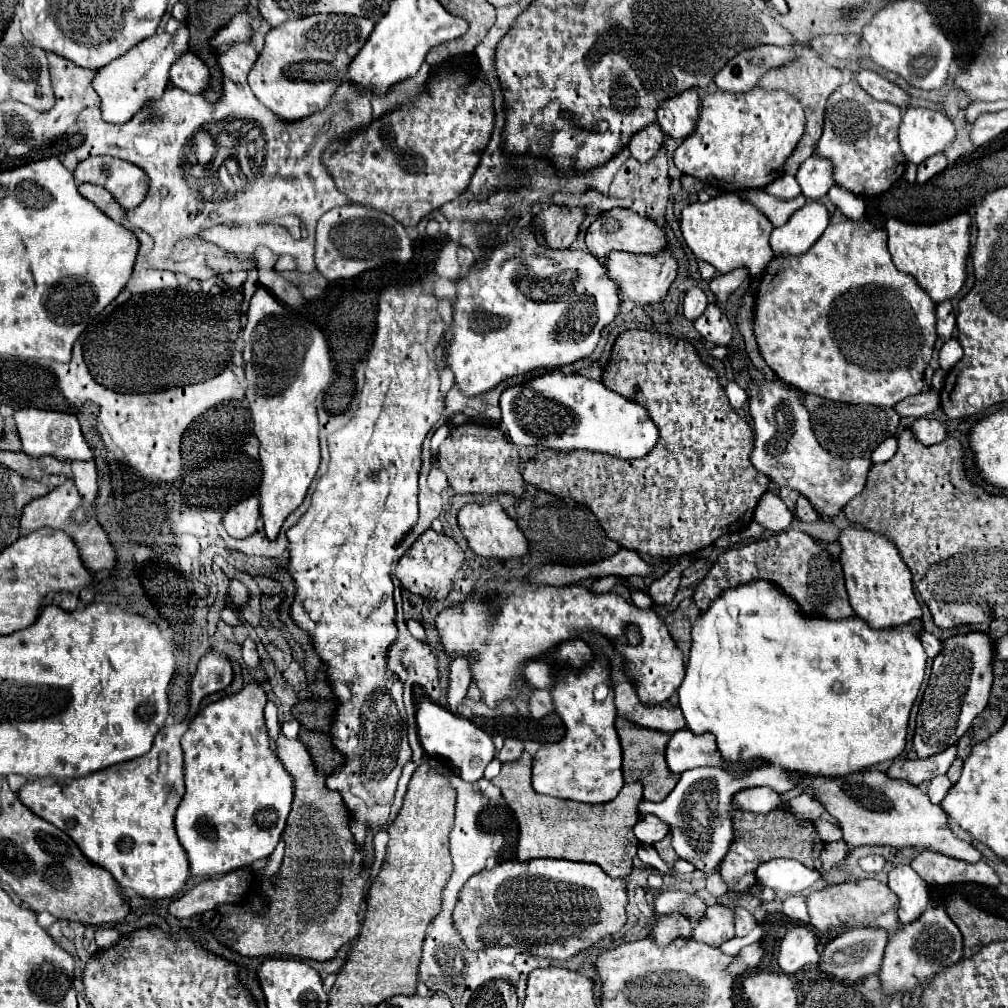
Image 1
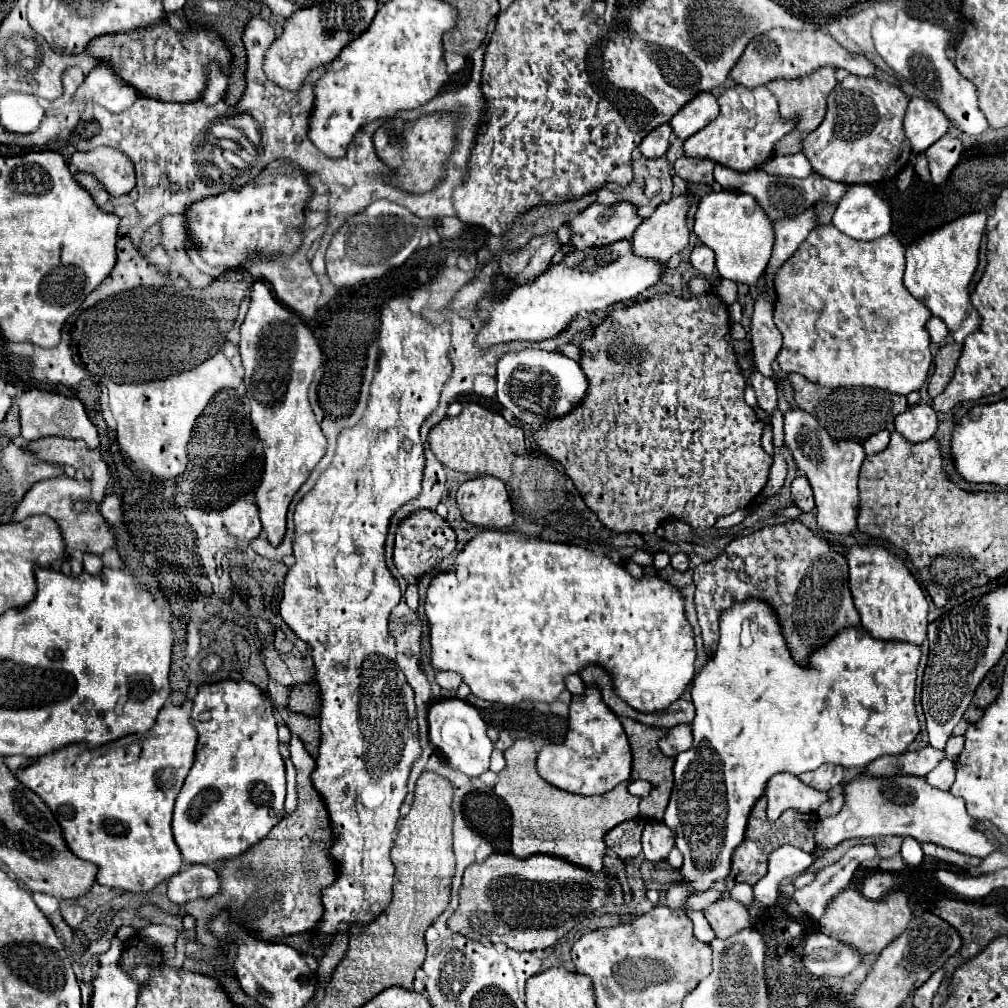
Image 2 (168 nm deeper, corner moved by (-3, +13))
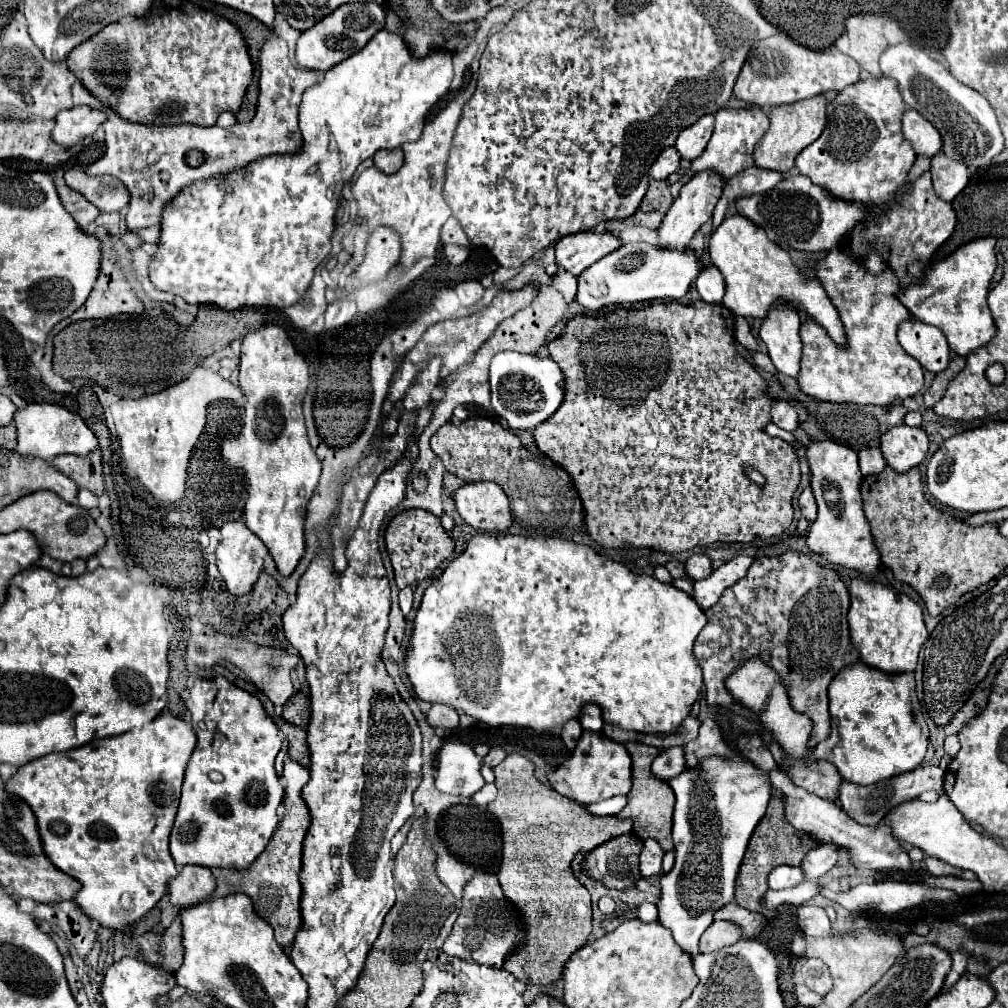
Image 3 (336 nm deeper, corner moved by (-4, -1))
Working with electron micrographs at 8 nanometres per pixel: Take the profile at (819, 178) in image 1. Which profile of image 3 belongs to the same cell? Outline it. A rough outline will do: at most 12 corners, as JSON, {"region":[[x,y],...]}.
{"region":[[759,166],[743,170],[723,190],[713,226],[723,222],[727,204],[741,194],[775,188],[783,172]]}

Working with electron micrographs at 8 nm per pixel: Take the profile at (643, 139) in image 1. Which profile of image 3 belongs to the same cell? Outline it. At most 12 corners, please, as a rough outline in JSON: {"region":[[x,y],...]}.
{"region":[[665,148],[649,168],[649,178],[667,180],[677,172],[679,152]]}

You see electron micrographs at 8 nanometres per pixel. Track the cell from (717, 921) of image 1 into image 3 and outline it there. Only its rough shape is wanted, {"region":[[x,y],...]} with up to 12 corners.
{"region":[[715,920],[701,936],[701,952],[715,952],[743,938],[729,920]]}

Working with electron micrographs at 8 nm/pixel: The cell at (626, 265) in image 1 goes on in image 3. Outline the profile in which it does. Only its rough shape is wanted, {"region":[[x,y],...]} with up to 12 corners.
{"region":[[695,174],[657,228],[659,248],[689,246],[713,216],[723,182]]}

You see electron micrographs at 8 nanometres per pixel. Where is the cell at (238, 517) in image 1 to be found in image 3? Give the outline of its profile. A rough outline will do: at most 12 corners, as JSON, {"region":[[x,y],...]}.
{"region":[[243,520],[221,526],[217,566],[229,592],[251,590],[265,544]]}

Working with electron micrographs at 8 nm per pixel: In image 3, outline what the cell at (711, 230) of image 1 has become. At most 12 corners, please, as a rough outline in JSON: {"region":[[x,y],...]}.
{"region":[[743,214],[711,232],[723,304],[765,318],[777,298],[813,316],[837,344],[845,332],[815,278]]}

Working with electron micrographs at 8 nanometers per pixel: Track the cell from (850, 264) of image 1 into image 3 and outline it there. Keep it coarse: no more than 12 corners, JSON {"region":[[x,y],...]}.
{"region":[[841,250],[809,260],[845,346],[807,316],[799,388],[897,404],[923,366],[897,340],[911,318],[887,266]]}

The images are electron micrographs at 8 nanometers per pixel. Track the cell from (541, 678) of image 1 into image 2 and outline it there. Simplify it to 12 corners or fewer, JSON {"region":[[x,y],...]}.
{"region":[[578,674],[566,678],[566,686],[574,696],[582,696],[586,684]]}

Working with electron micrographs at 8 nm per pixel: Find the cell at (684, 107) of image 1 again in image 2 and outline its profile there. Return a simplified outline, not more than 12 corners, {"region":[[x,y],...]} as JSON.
{"region":[[702,92],[670,120],[688,140],[718,116],[720,106]]}

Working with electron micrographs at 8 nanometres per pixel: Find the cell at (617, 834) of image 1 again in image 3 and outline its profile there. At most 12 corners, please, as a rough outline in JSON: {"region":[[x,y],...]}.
{"region":[[509,754],[489,812],[497,872],[529,922],[505,970],[559,980],[591,934],[577,852],[633,830],[595,816]]}

